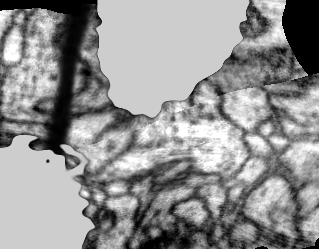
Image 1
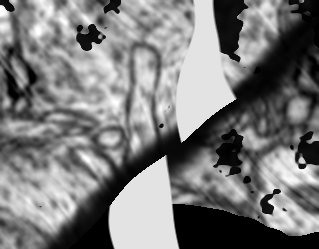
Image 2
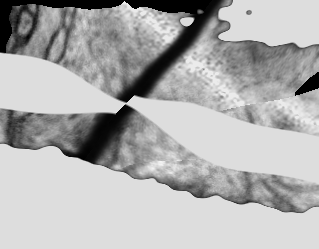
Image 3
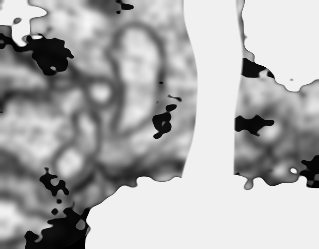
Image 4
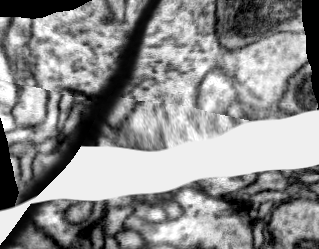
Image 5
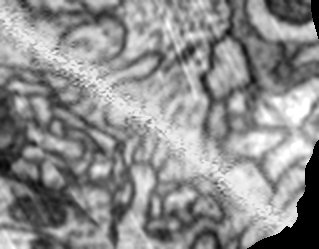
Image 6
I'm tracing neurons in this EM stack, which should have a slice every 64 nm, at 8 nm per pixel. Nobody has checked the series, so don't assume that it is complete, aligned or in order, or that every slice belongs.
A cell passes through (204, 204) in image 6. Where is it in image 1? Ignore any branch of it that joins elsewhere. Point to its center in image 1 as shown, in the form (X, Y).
(190, 209)

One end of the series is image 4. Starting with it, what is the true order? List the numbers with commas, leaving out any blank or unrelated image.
4, 2, 5, 3, 1, 6

